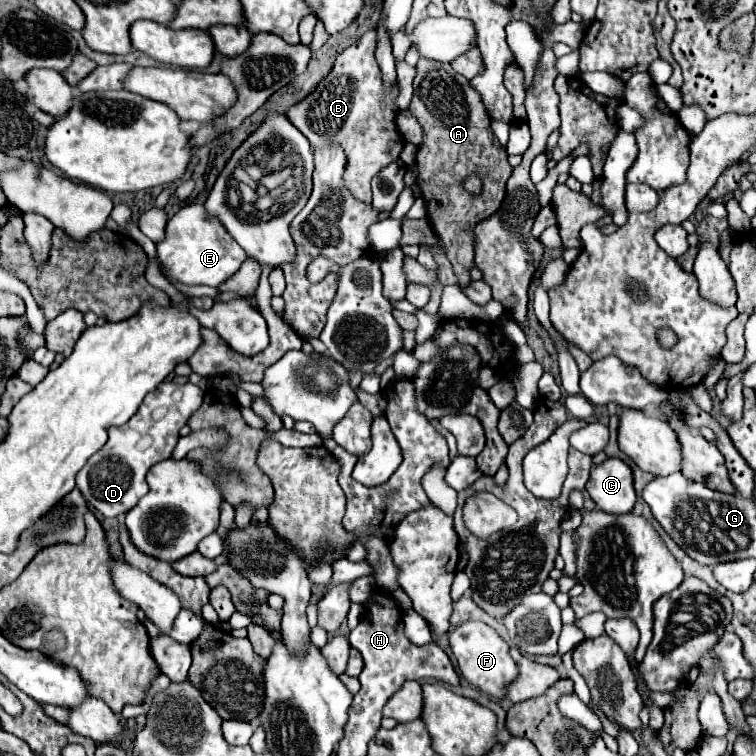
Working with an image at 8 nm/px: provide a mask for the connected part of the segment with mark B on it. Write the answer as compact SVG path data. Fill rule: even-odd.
M368 30L358 42L338 54L334 68L316 86L316 90L288 110L290 122L308 138L312 150L330 146L332 142L342 146L346 154L344 186L354 194L356 200L362 200L366 204L372 202L370 180L390 162L394 162L404 148L404 142L400 142L402 136L396 130L394 122L394 98L398 92L392 90L390 94L384 94L382 74L376 64L374 50L376 30Z

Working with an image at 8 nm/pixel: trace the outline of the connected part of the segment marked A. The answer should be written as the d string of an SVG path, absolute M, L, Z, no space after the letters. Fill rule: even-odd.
M424 58L418 60L414 96L408 110L424 130L424 140L416 154L416 182L426 202L426 216L444 254L454 266L460 286L464 288L472 282L468 272L475 266L472 228L474 224L490 218L502 206L512 166L508 164L506 150L492 134L490 118L480 96L472 90L464 76L458 76L452 70L450 64L430 62ZM474 170L484 182L484 192L476 198L462 190L462 180Z

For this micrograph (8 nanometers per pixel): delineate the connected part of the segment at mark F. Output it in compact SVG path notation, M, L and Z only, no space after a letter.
M462 622L456 628L450 628L448 632L450 638L450 648L458 660L460 672L462 676L476 688L480 688L482 692L502 698L504 696L504 686L510 684L516 674L518 674L518 666L512 660L512 656L508 654L508 644L498 636L498 632L494 628L490 628L484 622Z

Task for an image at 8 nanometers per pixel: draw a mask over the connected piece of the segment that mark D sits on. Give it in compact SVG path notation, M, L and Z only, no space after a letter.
M162 382L156 390L146 394L138 412L124 426L110 428L108 430L108 442L92 458L88 458L88 462L80 470L80 474L76 478L76 486L84 494L86 502L90 506L94 506L98 512L102 512L104 516L120 516L120 514L126 514L128 510L132 510L136 506L136 502L148 492L146 472L154 464L172 456L172 450L174 450L174 446L180 438L180 434L178 434L180 428L198 410L200 404L202 404L202 390L194 384L190 384L190 382L184 384L184 386L178 386L178 384L172 384L172 382Z

